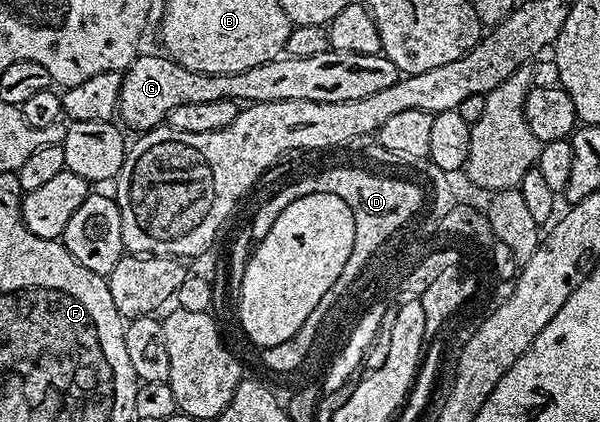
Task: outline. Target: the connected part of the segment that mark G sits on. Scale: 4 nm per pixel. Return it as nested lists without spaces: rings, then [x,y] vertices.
[[[329,49],[325,53],[316,53],[314,57],[280,57],[265,61],[265,65],[253,65],[253,69],[245,69],[236,75],[197,73],[174,63],[166,54],[158,54],[140,53],[122,72],[117,115],[120,120],[123,118],[122,126],[132,127],[135,133],[151,131],[166,120],[174,107],[189,105],[193,101],[234,99],[247,105],[269,101],[357,101],[381,89],[389,89],[389,85],[401,78],[397,65],[381,53],[345,53]]]

